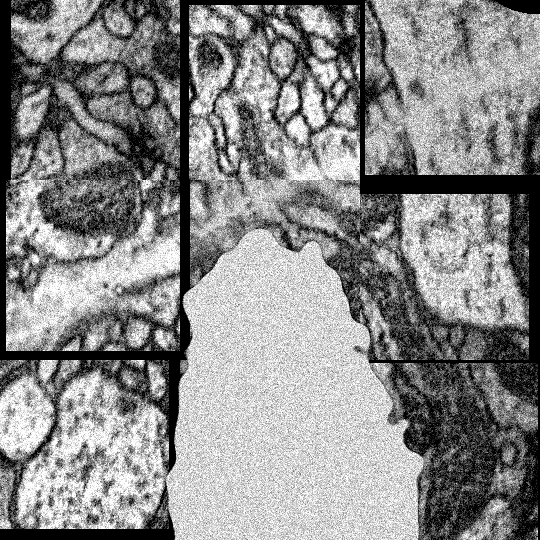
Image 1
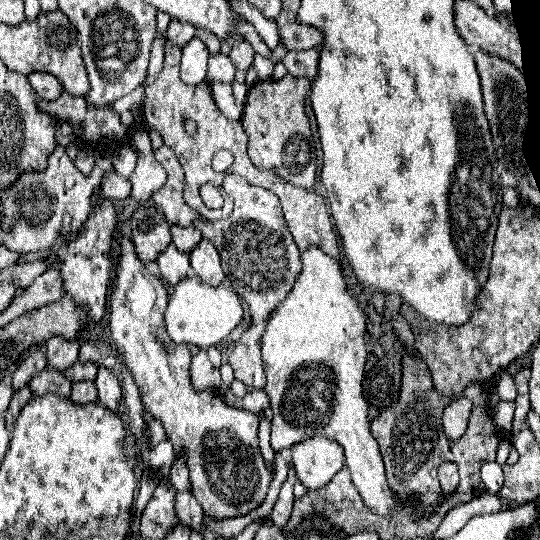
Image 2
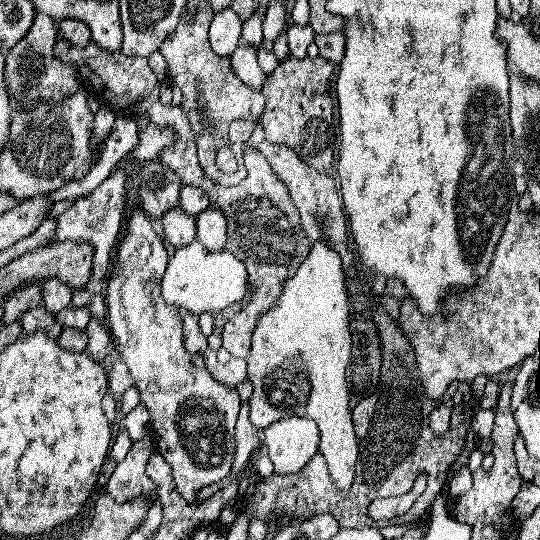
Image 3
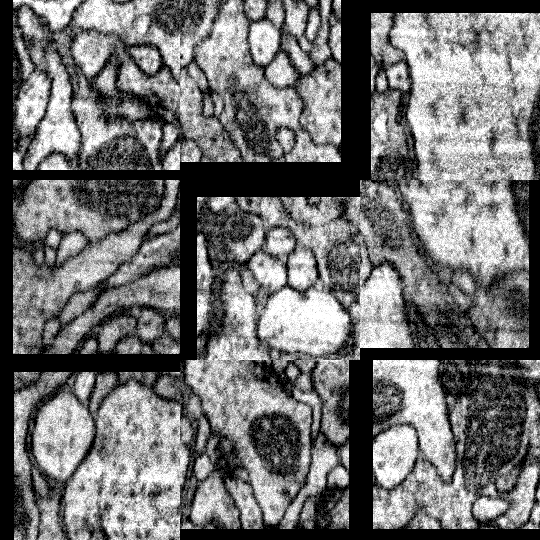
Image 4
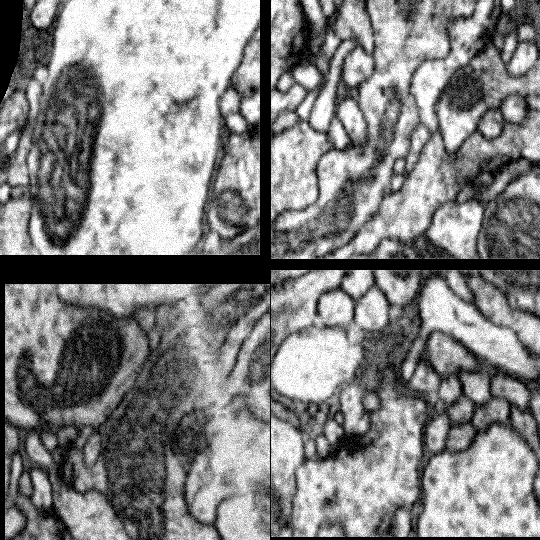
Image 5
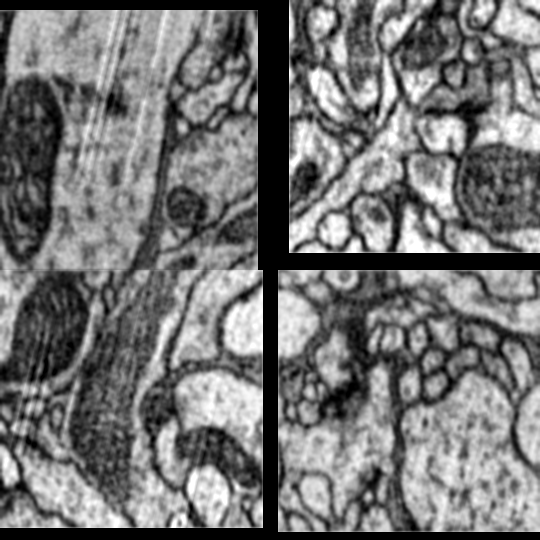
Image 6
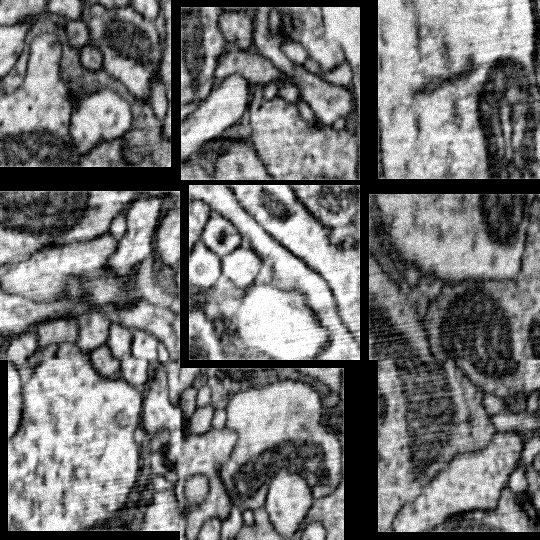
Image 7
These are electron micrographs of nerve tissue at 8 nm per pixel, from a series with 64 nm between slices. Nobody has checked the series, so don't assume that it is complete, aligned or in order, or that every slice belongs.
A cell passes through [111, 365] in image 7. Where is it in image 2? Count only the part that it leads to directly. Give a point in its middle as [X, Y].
[83, 394]

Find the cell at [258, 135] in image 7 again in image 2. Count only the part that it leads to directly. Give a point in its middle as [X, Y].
[280, 131]

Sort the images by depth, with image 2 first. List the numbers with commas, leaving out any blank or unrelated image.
2, 3, 4, 1, 5, 6, 7

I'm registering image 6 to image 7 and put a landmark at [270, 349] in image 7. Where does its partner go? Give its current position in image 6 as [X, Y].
[257, 346]

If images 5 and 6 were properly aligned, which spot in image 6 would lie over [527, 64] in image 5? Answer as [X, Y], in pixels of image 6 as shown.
[490, 10]

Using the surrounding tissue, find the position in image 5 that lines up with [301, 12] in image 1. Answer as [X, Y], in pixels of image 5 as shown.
[343, 20]

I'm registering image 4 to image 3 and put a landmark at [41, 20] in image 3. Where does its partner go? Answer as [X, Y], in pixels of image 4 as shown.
[109, 49]

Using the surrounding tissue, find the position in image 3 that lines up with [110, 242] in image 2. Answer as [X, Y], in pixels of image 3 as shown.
[117, 195]

